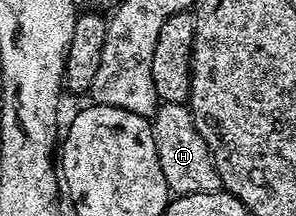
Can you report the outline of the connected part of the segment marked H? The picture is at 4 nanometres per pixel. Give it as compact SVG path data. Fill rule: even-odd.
M159 104L152 118L152 124L156 139L156 155L160 159L160 171L164 171L164 179L171 194L183 197L217 193L222 189L222 180L208 151L208 143L204 143L200 131L196 131L190 110L185 104Z

